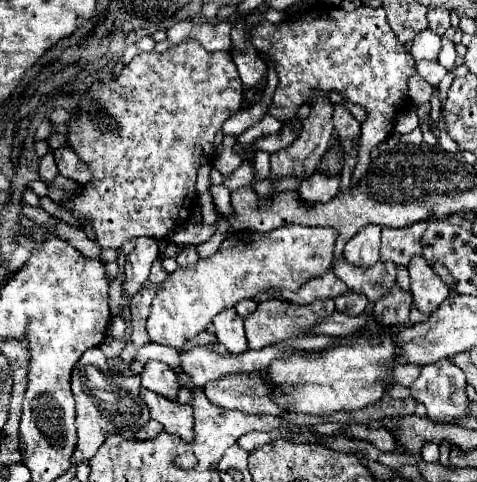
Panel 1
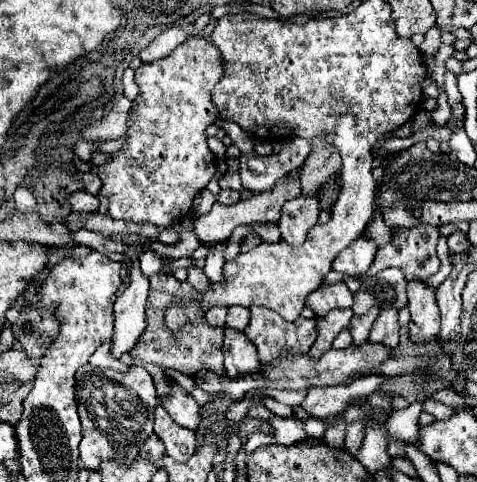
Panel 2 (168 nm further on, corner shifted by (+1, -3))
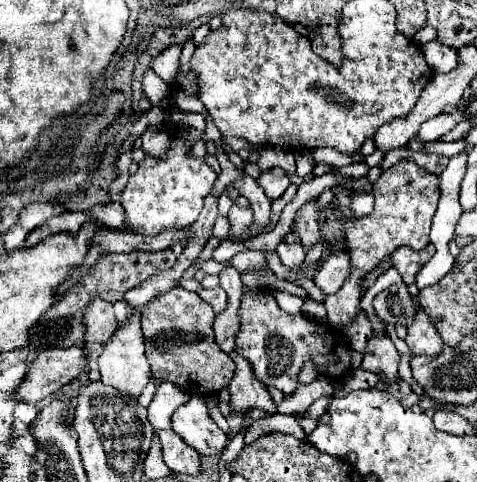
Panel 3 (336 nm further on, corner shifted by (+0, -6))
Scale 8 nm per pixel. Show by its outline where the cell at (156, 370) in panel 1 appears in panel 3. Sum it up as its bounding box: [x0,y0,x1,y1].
[172,396,228,456]

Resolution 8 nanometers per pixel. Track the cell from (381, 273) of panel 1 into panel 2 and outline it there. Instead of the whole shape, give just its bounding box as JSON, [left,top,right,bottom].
[351,269,407,315]

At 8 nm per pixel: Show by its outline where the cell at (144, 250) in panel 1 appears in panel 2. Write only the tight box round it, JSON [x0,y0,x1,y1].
[113,257,149,357]

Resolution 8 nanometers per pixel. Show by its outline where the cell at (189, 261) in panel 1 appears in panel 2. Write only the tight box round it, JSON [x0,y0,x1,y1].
[187,265,209,291]

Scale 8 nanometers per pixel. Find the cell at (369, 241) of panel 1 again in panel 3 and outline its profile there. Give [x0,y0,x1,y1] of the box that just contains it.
[312,252,350,296]

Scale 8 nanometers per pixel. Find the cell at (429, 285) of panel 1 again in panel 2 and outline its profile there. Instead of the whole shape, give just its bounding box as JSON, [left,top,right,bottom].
[407,281,439,343]

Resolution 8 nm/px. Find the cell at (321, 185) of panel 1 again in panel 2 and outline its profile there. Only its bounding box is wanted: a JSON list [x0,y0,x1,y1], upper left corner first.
[279,195,319,247]

